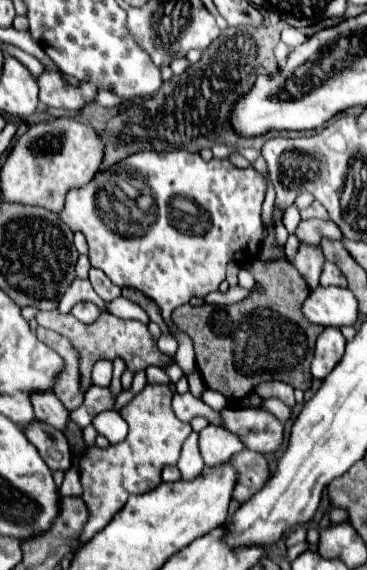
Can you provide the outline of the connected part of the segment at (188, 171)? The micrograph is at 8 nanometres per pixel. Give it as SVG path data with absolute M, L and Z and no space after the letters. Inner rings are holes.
M145 150L145 152L137 152L137 154L133 154L133 156L127 156L125 160L117 162L113 168L109 168L105 176L103 176L103 174L105 174L105 172L101 172L97 178L93 178L89 184L85 184L85 186L81 186L81 188L71 188L71 190L67 192L65 206L63 206L63 210L59 212L59 216L61 216L61 220L63 220L71 230L79 230L79 232L83 232L83 236L87 238L89 262L91 262L93 268L103 270L103 272L107 274L107 278L109 278L113 284L117 284L119 288L125 288L125 286L127 286L127 288L141 290L145 296L149 296L149 298L161 308L161 314L163 314L163 318L165 318L167 322L171 322L171 312L173 312L175 308L183 306L183 304L187 304L193 296L207 296L209 292L215 292L215 290L219 288L219 284L225 280L225 268L227 268L229 262L253 262L253 258L257 258L257 254L259 254L259 244L261 244L261 234L263 234L261 204L263 204L263 198L265 198L265 192L267 192L267 182L265 182L265 178L263 178L255 168L245 168L245 170L241 170L241 168L235 168L229 160L217 160L217 158L205 162L199 154L191 154L191 152L187 152L187 150L171 150L171 152L165 152L165 154L153 152L153 150ZM99 188L101 188L101 192L105 192L105 198L107 198L109 204L111 204L111 212L115 212L117 218L119 218L121 232L117 232L117 234L121 234L121 236L117 236L115 232L109 232L109 228L105 228L105 224L101 224L101 218L97 216L95 196L97 196L97 190L99 190Z

